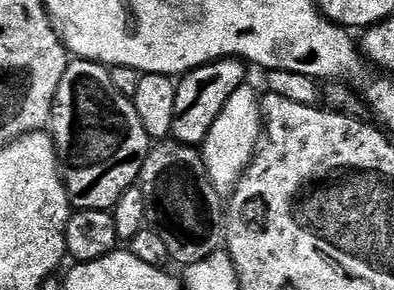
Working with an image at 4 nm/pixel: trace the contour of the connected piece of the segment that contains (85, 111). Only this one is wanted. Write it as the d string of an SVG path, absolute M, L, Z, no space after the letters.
M70 59L63 78L59 78L59 90L55 90L47 131L53 138L61 181L74 209L109 212L121 195L140 181L151 141L132 99L115 90L106 65Z

